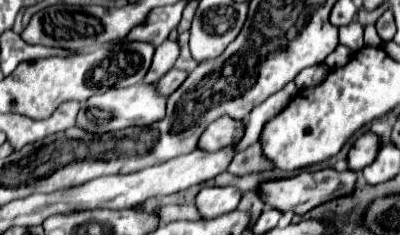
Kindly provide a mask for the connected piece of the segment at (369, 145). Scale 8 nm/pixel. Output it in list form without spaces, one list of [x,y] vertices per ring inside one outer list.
[[[363,133],[357,137],[357,141],[353,143],[353,147],[347,153],[347,163],[349,163],[351,171],[363,169],[363,167],[367,167],[367,163],[371,163],[371,159],[375,159],[375,155],[379,151],[377,149],[379,139],[381,137],[373,135],[373,133]]]

